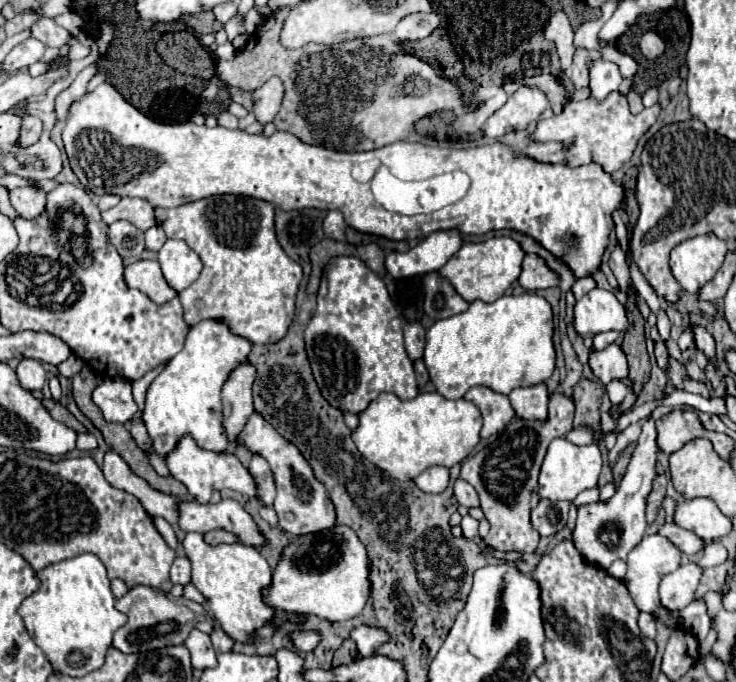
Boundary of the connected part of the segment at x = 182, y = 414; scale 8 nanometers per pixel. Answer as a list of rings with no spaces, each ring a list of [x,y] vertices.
[[[200,320],[194,324],[186,336],[184,348],[166,362],[164,370],[154,378],[146,394],[144,424],[154,442],[154,450],[160,456],[166,456],[180,436],[192,436],[200,448],[214,452],[224,452],[228,440],[224,440],[222,426],[222,400],[220,390],[228,380],[232,370],[236,370],[248,358],[252,344],[230,332],[226,320]]]

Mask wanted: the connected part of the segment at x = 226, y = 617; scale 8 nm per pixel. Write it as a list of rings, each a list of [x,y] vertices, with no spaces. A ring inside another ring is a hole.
[[[190,532],[186,534],[186,538],[182,540],[184,552],[192,564],[192,584],[202,592],[202,596],[206,598],[206,610],[220,622],[222,630],[238,642],[250,642],[254,636],[254,630],[264,626],[264,622],[268,622],[274,614],[272,608],[268,608],[262,602],[262,588],[268,586],[272,582],[272,568],[268,566],[268,562],[262,558],[262,554],[254,548],[254,546],[246,546],[246,544],[216,544],[210,546],[204,542],[202,534]]]

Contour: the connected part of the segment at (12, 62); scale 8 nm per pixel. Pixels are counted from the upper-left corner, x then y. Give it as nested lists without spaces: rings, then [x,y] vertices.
[[[28,38],[10,50],[10,54],[2,62],[2,72],[10,74],[10,72],[26,70],[34,62],[42,60],[42,54],[44,54],[44,44],[40,44],[40,40],[36,38]]]

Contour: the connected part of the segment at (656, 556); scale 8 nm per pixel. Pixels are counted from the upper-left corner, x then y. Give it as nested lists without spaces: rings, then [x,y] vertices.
[[[660,534],[644,536],[644,540],[628,554],[628,572],[624,576],[624,582],[640,612],[652,614],[660,606],[658,584],[660,584],[662,576],[674,572],[680,566],[680,556],[682,556],[682,552],[674,544],[668,544],[668,540],[664,540],[664,536],[660,536]]]

